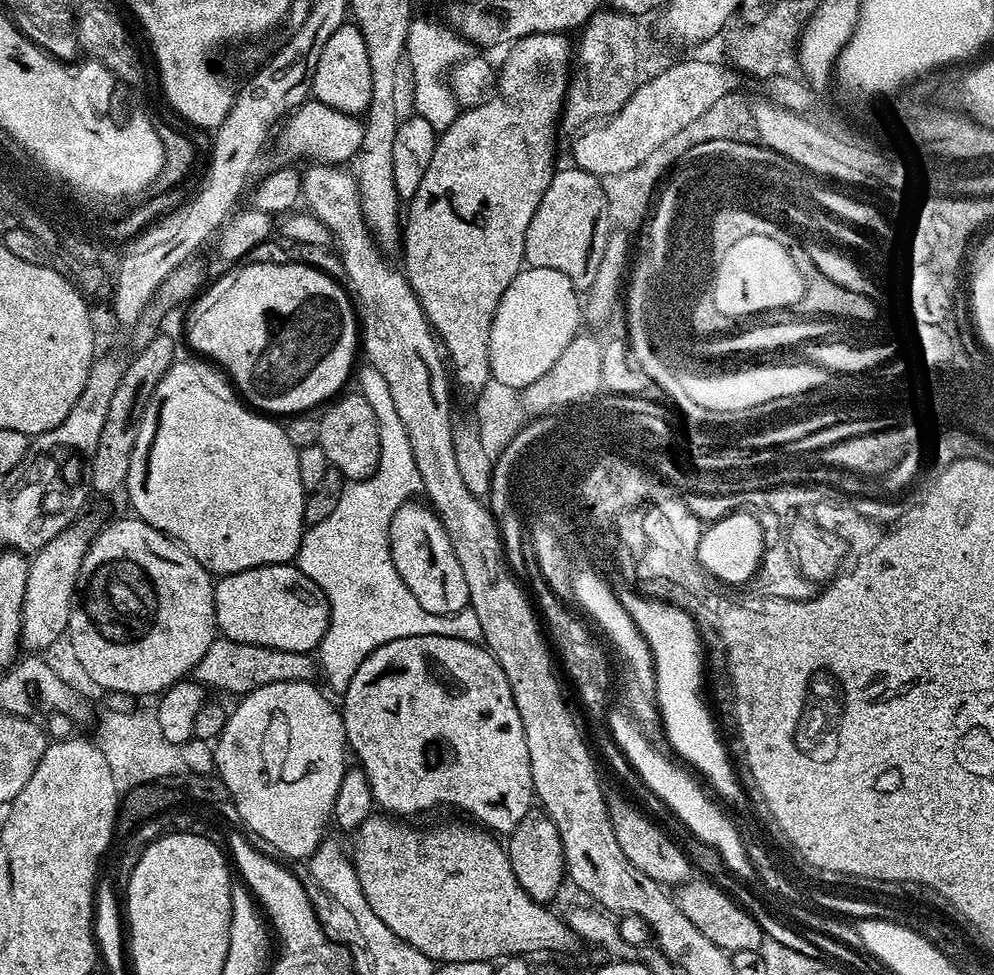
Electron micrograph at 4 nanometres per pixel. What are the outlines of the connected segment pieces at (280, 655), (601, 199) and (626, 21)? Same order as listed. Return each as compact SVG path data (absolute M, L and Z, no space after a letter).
M216 639L198 658L190 673L191 679L203 684L205 689L217 688L220 692L233 692L236 698L253 692L256 688L274 682L312 682L318 676L318 664L309 653L294 650L274 650L270 646L254 646L250 642Z
M575 166L567 167L553 175L546 194L542 194L542 202L538 202L538 210L534 210L534 218L530 218L524 262L530 268L558 270L578 290L587 290L594 282L594 274L598 274L598 262L602 262L606 250L610 205L605 185L597 177Z
M601 10L590 17L580 34L580 45L577 43L574 48L574 67L570 72L568 94L561 113L561 121L575 130L587 127L593 120L605 120L620 112L634 95L632 80L636 80L632 16L624 12Z

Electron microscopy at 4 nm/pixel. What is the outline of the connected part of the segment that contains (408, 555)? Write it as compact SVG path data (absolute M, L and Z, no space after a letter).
M416 503L401 506L390 522L388 537L394 570L398 570L410 594L418 598L418 606L422 606L422 610L452 616L469 607L466 574L462 574L462 566L458 566L458 554L454 554L454 546L450 546L450 538L440 519L427 503Z

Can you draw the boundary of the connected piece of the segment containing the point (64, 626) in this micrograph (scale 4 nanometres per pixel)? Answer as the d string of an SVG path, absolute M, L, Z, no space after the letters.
M80 527L62 530L58 538L50 538L50 542L46 542L46 546L38 549L29 559L20 639L23 647L33 653L43 653L51 643L67 633L72 601L76 598L78 574L90 543L90 532Z

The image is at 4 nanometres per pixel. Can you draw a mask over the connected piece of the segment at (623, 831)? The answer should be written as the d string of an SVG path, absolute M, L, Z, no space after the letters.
M613 795L608 801L608 813L614 826L614 834L618 837L618 846L622 846L622 854L626 854L626 858L631 864L638 866L642 874L654 878L654 882L658 882L661 886L669 886L668 884L679 886L693 875L694 868L690 863L689 853L687 851L684 853L671 840L673 837L664 828L660 829L652 821L655 819L641 811L631 799L623 800L622 797Z

